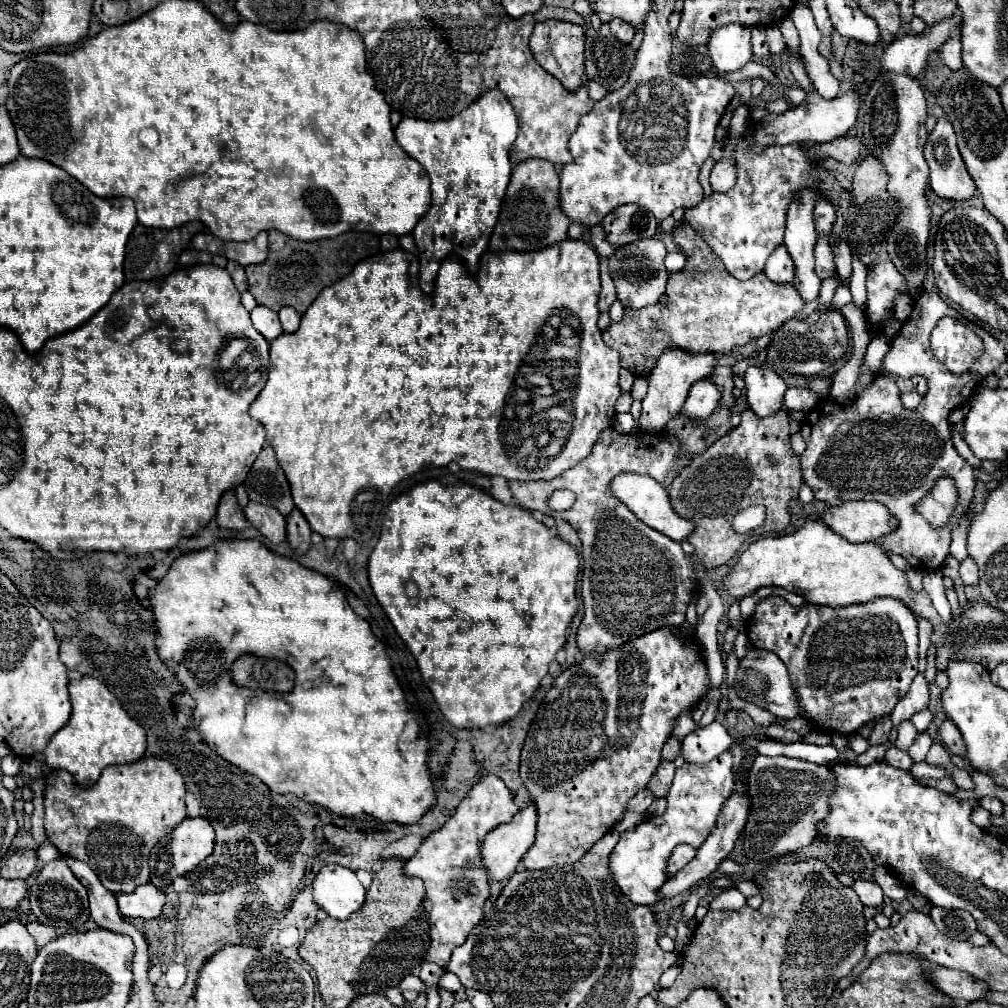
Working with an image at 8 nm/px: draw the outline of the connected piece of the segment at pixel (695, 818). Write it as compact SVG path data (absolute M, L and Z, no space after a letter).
M724 751L706 765L684 763L676 769L670 793L668 809L662 817L646 819L636 831L626 831L620 835L618 845L610 855L610 871L622 893L632 899L636 905L654 905L660 901L660 885L670 879L666 865L672 849L680 843L700 847L720 815L724 801L734 791L734 769L732 769L732 751Z

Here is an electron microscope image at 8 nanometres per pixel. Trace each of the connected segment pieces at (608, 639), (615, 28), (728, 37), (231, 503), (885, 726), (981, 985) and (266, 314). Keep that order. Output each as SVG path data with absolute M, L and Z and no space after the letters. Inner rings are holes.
M608 429L594 443L590 455L564 475L552 481L508 483L522 509L560 515L578 531L584 557L584 619L576 643L584 655L604 655L604 651L622 647L638 635L656 631L656 627L684 623L692 593L698 591L694 559L682 551L680 543L666 535L658 535L656 531L648 531L648 527L610 493L610 483L620 473L642 473L654 477L664 487L670 487L690 459L692 453L684 453L674 435L664 435L660 439L660 435L652 433L620 435L618 431ZM556 489L576 493L576 501L568 511L554 513L548 507L546 501Z
M614 19L614 21L610 23L610 31L612 31L614 37L616 37L618 41L622 41L622 43L630 43L630 41L634 39L634 33L636 33L636 29L630 27L628 23L624 23L622 19Z
M730 23L728 27L716 27L706 47L718 71L738 71L752 59L750 27L740 27L736 23Z
M232 489L222 495L222 501L220 501L220 505L218 505L216 521L218 521L218 527L222 527L222 529L244 531L244 527L246 527L246 517L244 517L240 505L236 503L236 495L234 495Z
M886 715L884 721L878 723L878 725L874 727L872 735L868 737L870 743L872 743L872 745L882 745L882 743L886 743L886 741L888 741L888 733L890 733L890 729L892 729L892 717Z
M936 967L930 971L930 979L942 993L952 997L954 1001L972 1003L972 1001L984 999L986 993L990 991L984 981L974 979L972 975L968 975L964 971L956 971L956 969Z
M258 305L250 311L250 315L252 315L252 323L256 331L260 331L260 335L264 335L266 341L274 341L276 337L282 335L282 325L280 325L276 311Z

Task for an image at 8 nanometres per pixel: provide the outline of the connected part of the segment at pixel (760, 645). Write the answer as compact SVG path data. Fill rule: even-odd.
M766 597L746 623L756 649L776 653L788 667L800 707L820 729L854 733L864 723L890 713L918 675L918 623L908 607L890 597L852 607L792 607L782 597Z

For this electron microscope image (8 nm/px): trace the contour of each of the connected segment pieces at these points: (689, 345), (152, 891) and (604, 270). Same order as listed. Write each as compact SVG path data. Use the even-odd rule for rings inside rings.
M684 221L674 231L674 243L686 255L686 265L682 271L668 275L668 303L640 311L626 309L622 321L610 323L606 333L602 333L606 345L620 353L622 367L634 375L648 377L664 349L672 347L688 353L730 355L732 347L776 331L776 327L796 317L804 307L794 285L776 285L764 273L748 281L734 279L702 237Z
M152 883L140 885L130 895L120 893L120 895L116 895L116 899L118 899L120 913L124 917L134 917L134 919L136 917L138 919L156 919L156 917L160 917L162 907L166 903L164 893L158 887L154 887Z
M600 261L600 275L602 275L602 293L600 293L598 307L600 311L608 311L608 307L616 301L616 289L614 289L614 283L608 271L608 263L604 261Z

